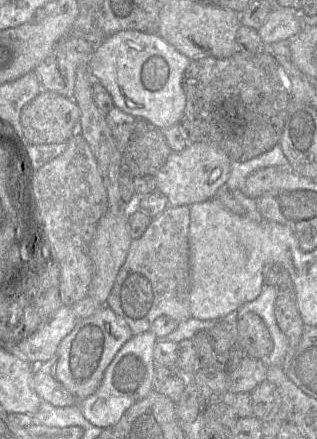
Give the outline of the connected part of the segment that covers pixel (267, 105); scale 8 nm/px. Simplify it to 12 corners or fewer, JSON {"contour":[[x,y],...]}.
{"contour":[[275,56],[190,60],[180,125],[231,161],[278,145],[291,84]]}

